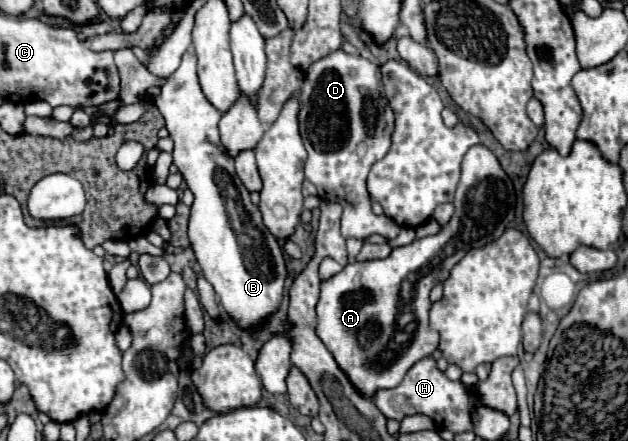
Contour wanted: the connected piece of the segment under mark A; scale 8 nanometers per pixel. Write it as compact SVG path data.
M472 146L462 160L462 176L454 196L454 216L448 224L440 228L438 234L414 240L408 246L394 248L392 254L384 260L366 260L366 262L350 262L332 276L330 280L320 284L320 300L316 306L318 312L318 336L326 348L330 348L332 356L342 364L342 370L366 392L366 396L374 396L380 388L394 388L402 382L406 372L422 358L430 356L438 348L438 334L428 326L428 310L430 310L430 290L434 284L444 282L450 274L450 268L462 260L462 256L472 248L482 248L488 242L498 240L506 226L514 220L514 204L516 194L512 180L502 170L498 158L486 146Z

